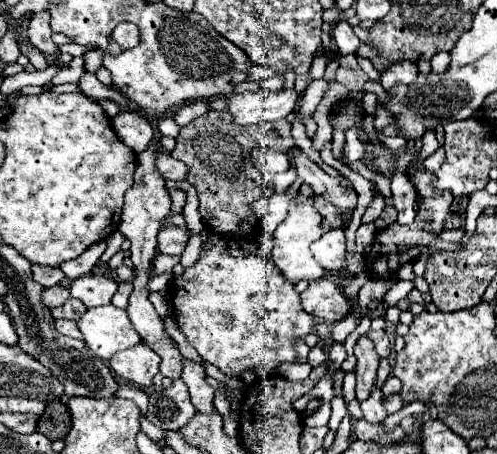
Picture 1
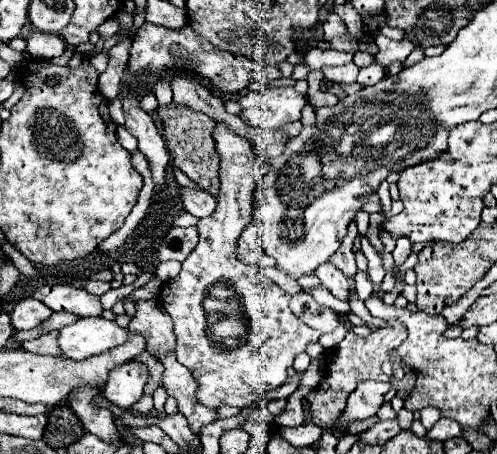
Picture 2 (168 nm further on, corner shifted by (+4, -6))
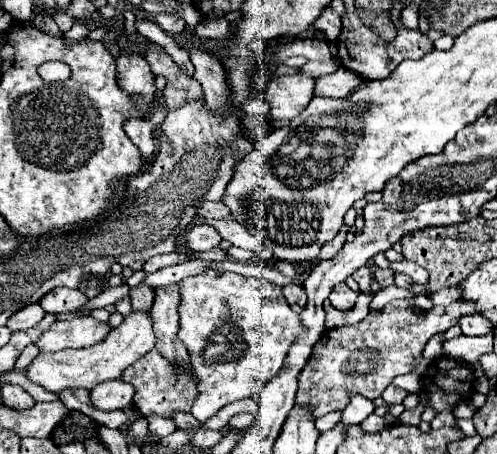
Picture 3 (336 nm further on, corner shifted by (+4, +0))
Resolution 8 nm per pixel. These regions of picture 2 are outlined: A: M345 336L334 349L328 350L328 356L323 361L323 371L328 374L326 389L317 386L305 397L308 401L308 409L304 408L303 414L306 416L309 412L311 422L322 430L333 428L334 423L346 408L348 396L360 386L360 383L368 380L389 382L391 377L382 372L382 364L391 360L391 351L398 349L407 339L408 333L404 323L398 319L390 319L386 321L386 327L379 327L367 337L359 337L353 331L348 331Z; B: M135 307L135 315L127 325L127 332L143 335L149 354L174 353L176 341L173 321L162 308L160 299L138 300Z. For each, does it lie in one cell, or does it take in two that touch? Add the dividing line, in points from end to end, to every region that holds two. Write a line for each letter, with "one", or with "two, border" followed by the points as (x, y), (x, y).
A: one
B: one

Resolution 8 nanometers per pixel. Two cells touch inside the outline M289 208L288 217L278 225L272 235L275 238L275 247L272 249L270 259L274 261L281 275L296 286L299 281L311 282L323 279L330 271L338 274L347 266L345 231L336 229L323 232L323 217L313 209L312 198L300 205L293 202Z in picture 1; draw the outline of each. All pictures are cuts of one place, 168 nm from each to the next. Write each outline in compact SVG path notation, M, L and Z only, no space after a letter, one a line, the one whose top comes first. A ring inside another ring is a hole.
M312 198L300 205L293 202L289 208L288 217L273 232L272 236L275 238L275 247L272 249L270 259L274 261L281 275L295 286L299 281L311 282L323 279L327 276L327 273L315 261L311 251L312 243L323 234L323 217L313 209Z
M343 229L323 232L319 239L312 243L311 251L315 261L322 266L327 274L330 274L330 271L335 271L335 274L338 274L347 266L344 232Z

